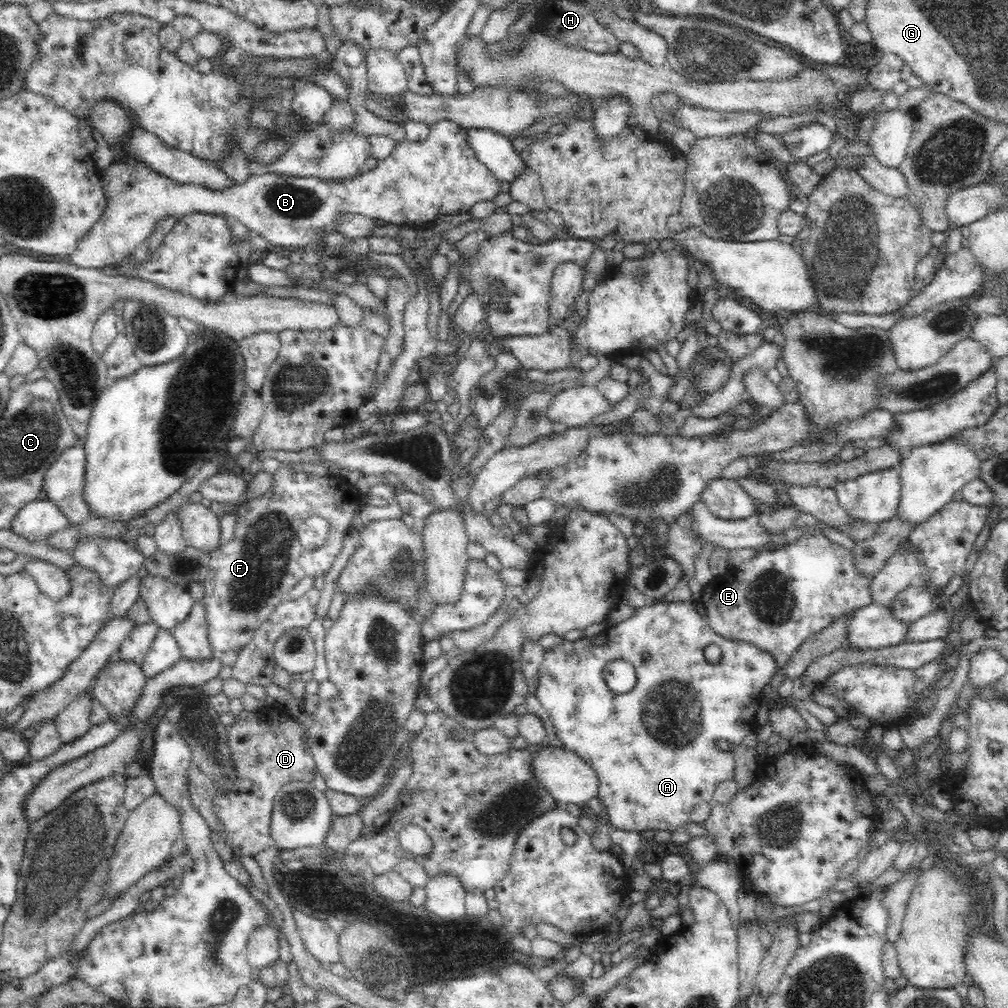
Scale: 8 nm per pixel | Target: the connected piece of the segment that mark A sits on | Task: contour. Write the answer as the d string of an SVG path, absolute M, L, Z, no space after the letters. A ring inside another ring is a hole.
M658 600L644 607L637 608L631 618L617 626L607 628L598 635L593 636L590 634L589 637L576 641L564 640L562 644L546 649L544 660L539 666L533 688L535 696L539 699L546 712L548 712L550 720L552 720L559 743L563 744L566 749L575 752L597 776L597 798L601 800L601 806L604 806L604 810L606 810L608 822L610 821L610 824L619 830L638 830L650 835L652 832L659 830L674 832L682 829L686 824L702 823L706 820L706 817L710 816L716 784L736 776L743 758L739 750L722 751L718 748L716 742L723 739L733 745L737 745L739 748L743 738L749 732L753 732L756 726L755 716L761 701L761 692L764 690L764 686L770 682L776 670L776 663L769 654L758 650L751 644L737 642L736 640L726 640L712 632L708 624L706 624L705 618L699 614L692 601L674 602L670 605ZM710 644L717 645L722 652L722 658L716 664L706 660L704 655L704 649ZM616 659L632 663L637 674L637 682L634 688L630 692L626 692L626 694L612 692L603 677L606 663Z

